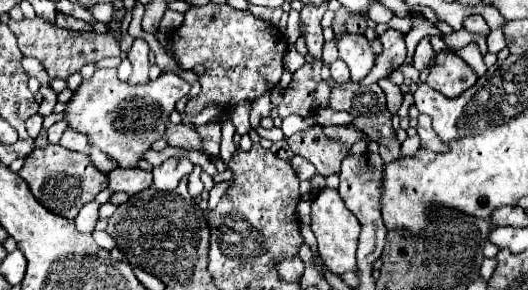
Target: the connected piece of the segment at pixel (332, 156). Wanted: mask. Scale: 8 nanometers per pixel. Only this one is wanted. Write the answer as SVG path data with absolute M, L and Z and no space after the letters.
M313 126L305 132L293 134L291 138L287 138L287 144L295 154L309 160L321 176L339 174L339 166L349 154L349 148L343 142L329 140L323 134L321 126Z

